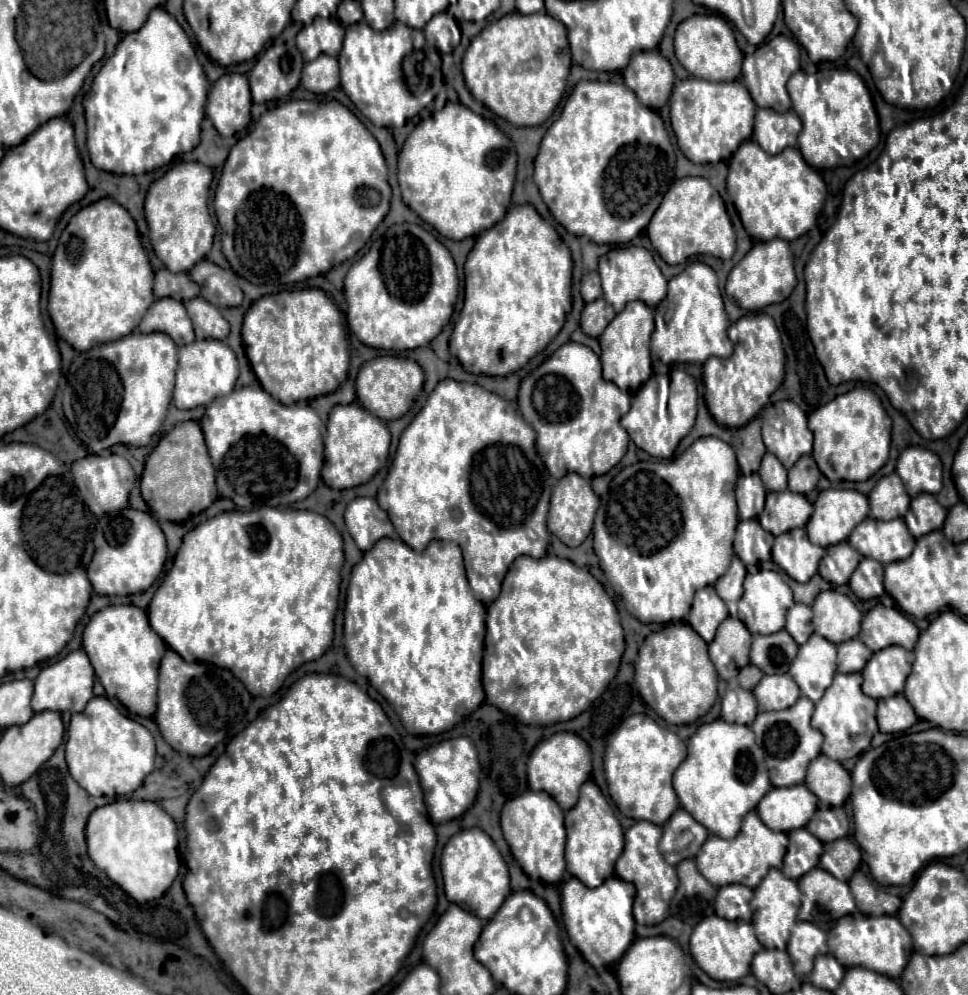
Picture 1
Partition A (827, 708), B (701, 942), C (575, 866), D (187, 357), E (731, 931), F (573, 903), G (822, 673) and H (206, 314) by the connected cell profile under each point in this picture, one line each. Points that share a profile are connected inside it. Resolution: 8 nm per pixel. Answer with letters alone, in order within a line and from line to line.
A
B E
C
D
F
G
H

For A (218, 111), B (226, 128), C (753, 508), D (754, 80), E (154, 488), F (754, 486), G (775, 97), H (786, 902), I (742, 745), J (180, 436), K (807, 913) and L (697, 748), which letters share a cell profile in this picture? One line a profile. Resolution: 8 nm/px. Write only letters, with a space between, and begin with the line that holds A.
A B
C F
D G
E J
H
I L
K

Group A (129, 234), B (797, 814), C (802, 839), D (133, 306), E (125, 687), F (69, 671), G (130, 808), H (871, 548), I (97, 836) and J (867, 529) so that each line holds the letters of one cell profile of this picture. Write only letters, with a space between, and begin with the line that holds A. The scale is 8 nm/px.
A D
B
C
E
F
G I
H J

